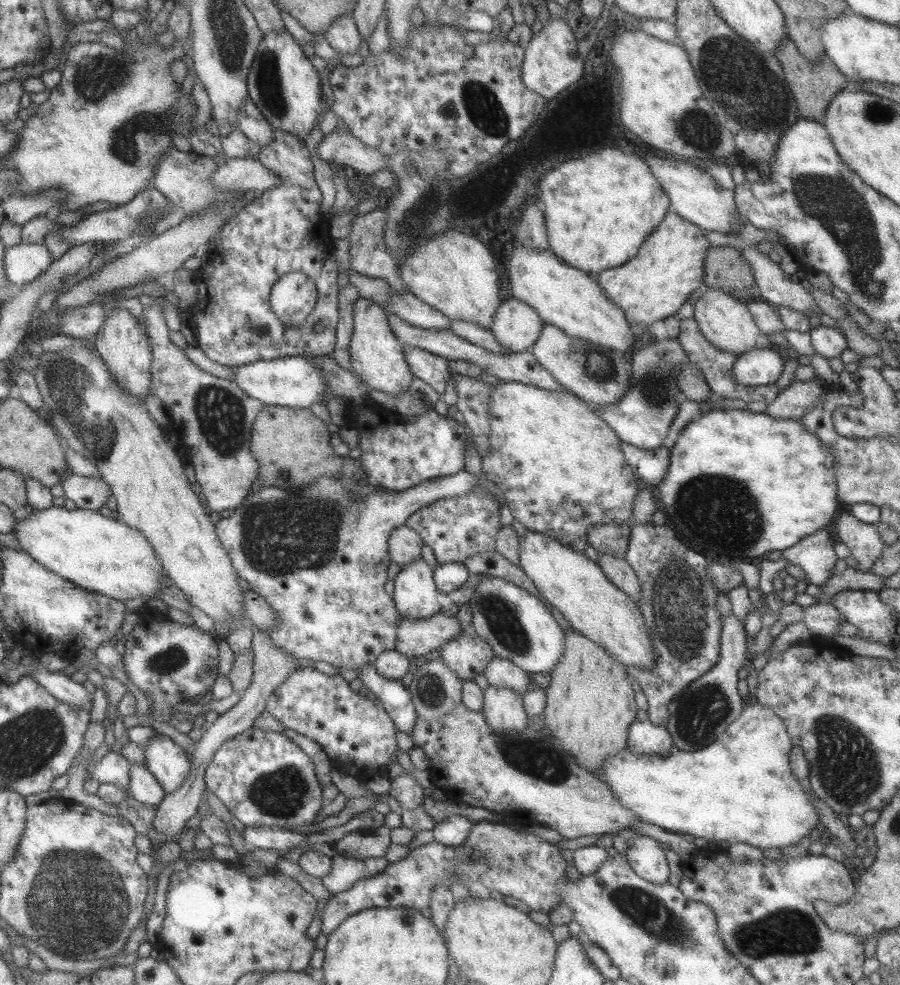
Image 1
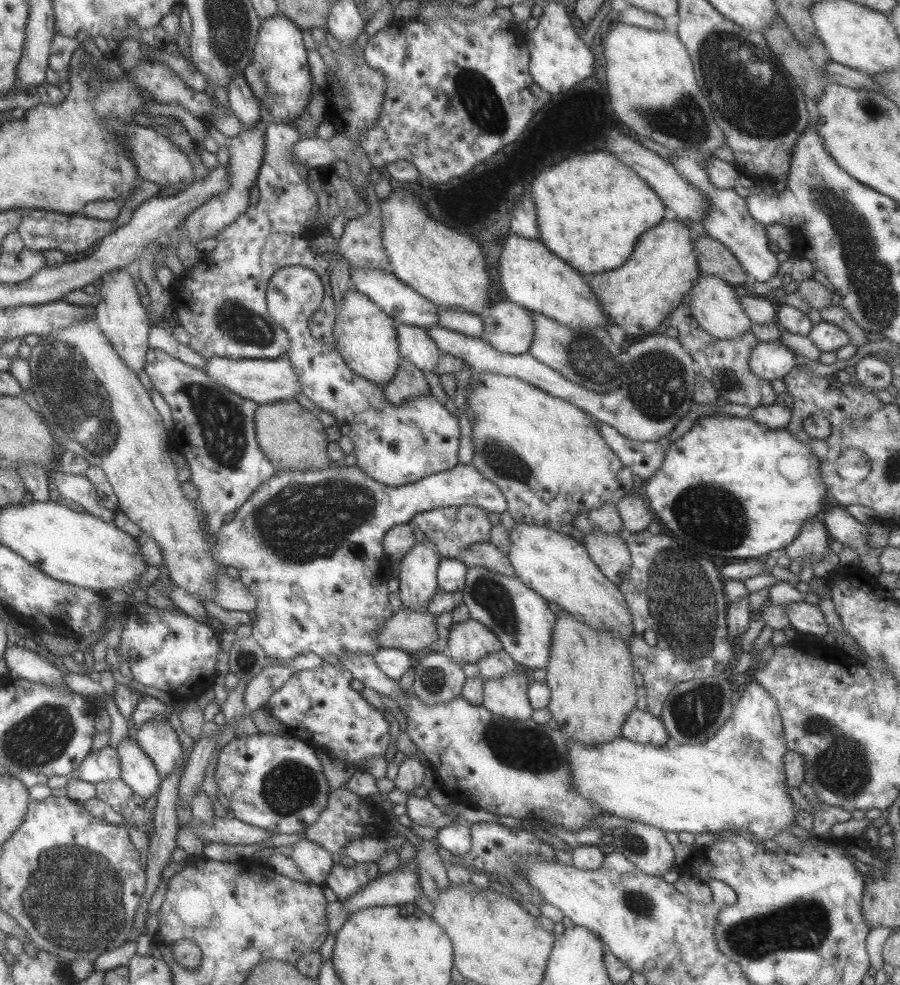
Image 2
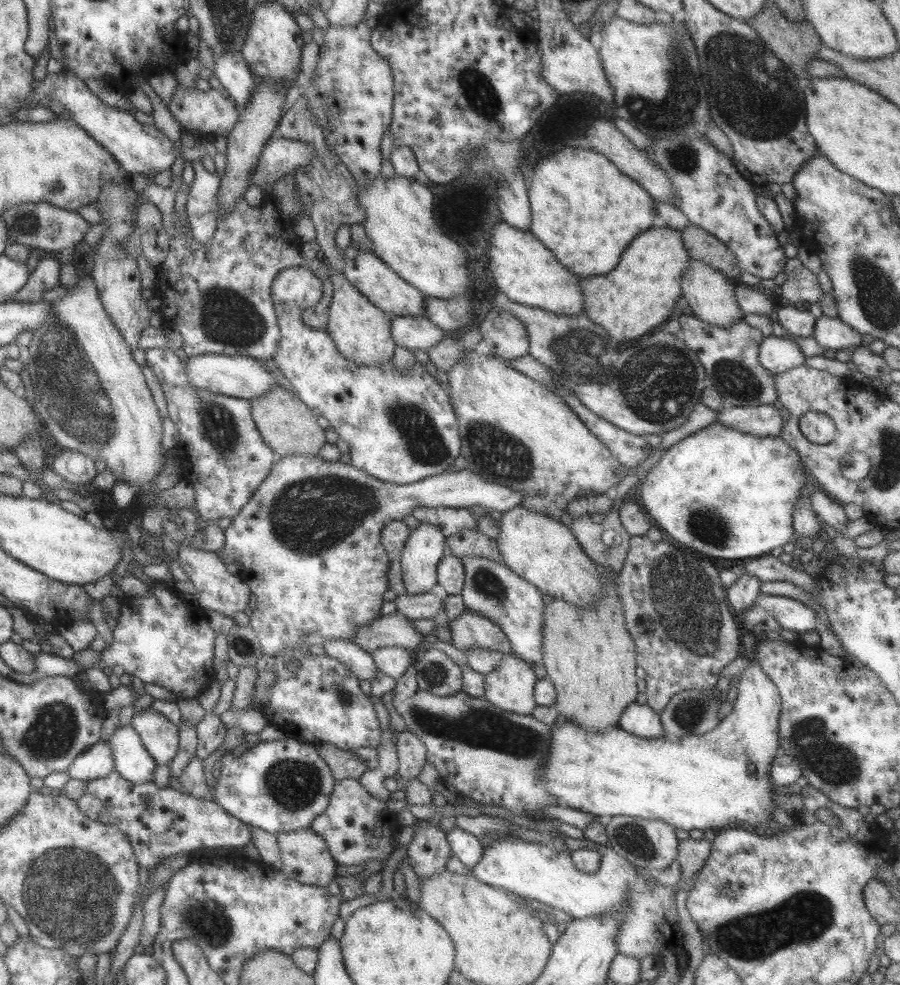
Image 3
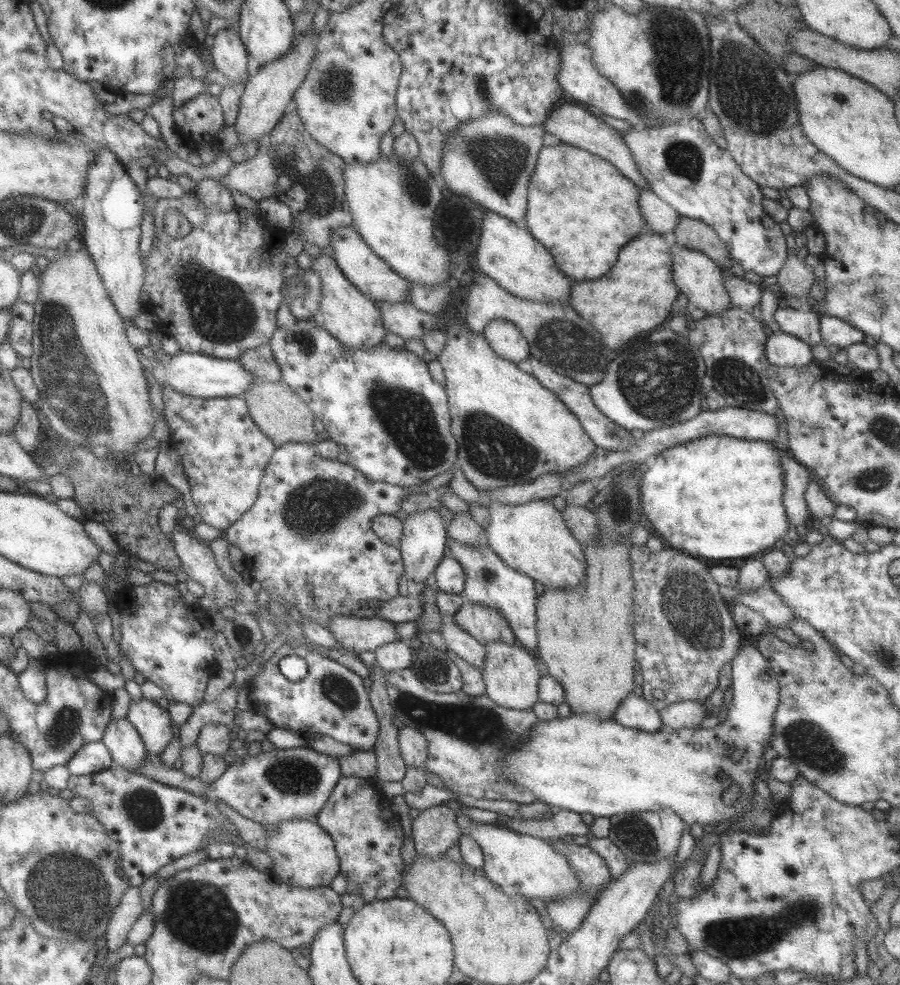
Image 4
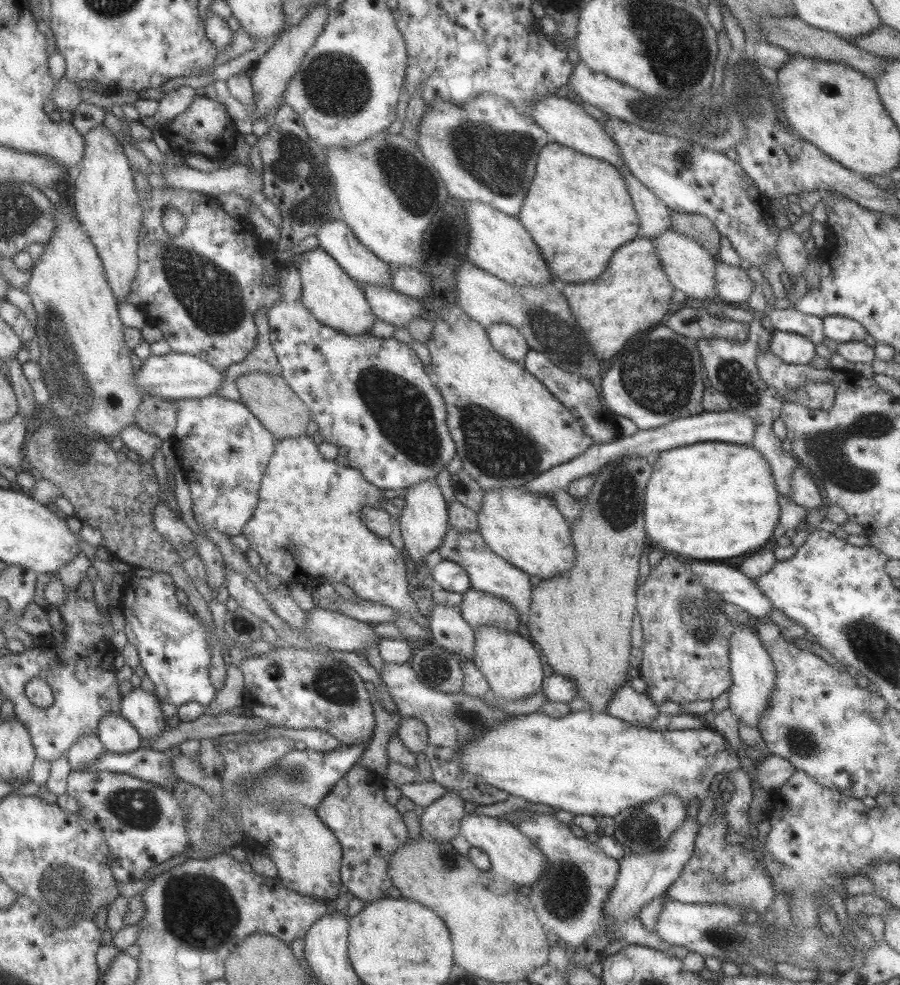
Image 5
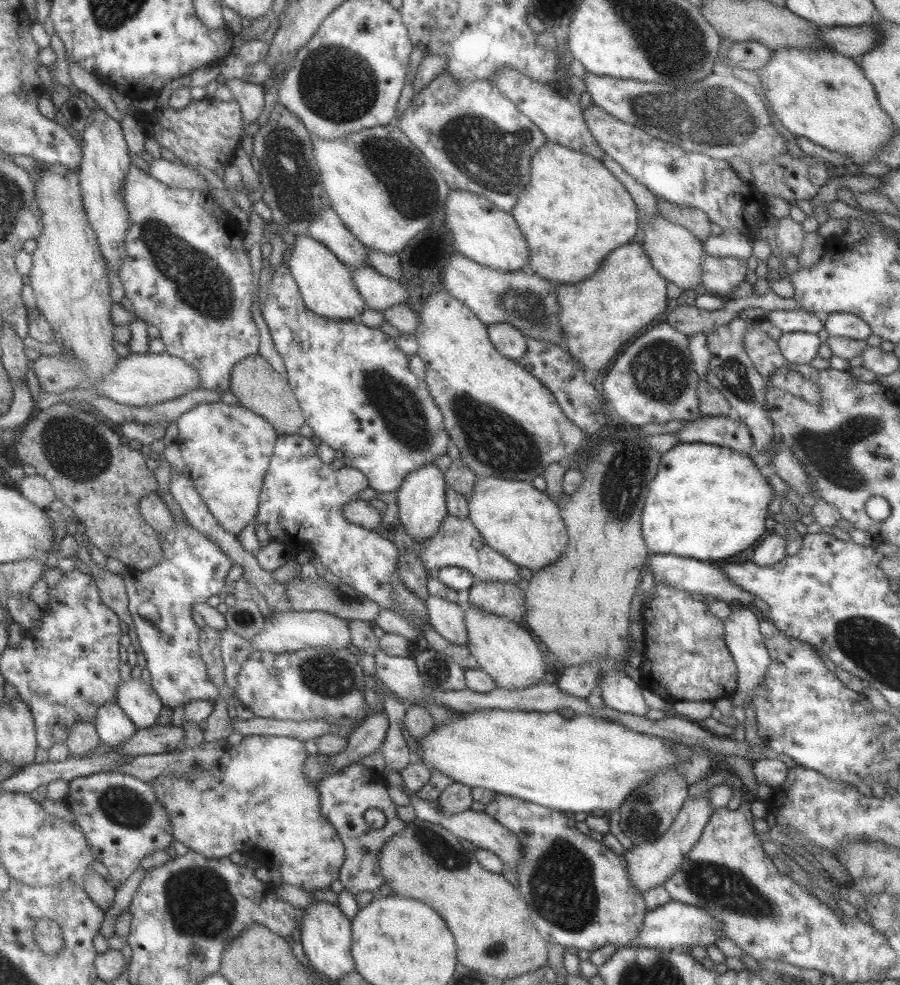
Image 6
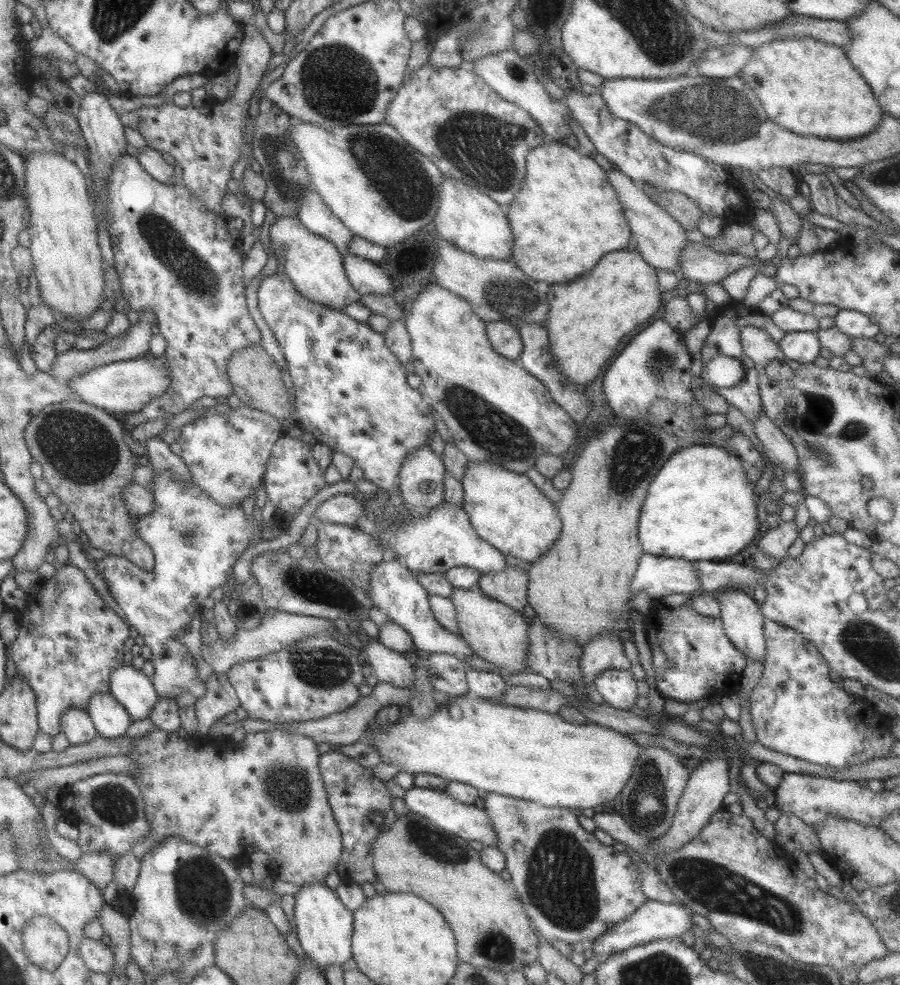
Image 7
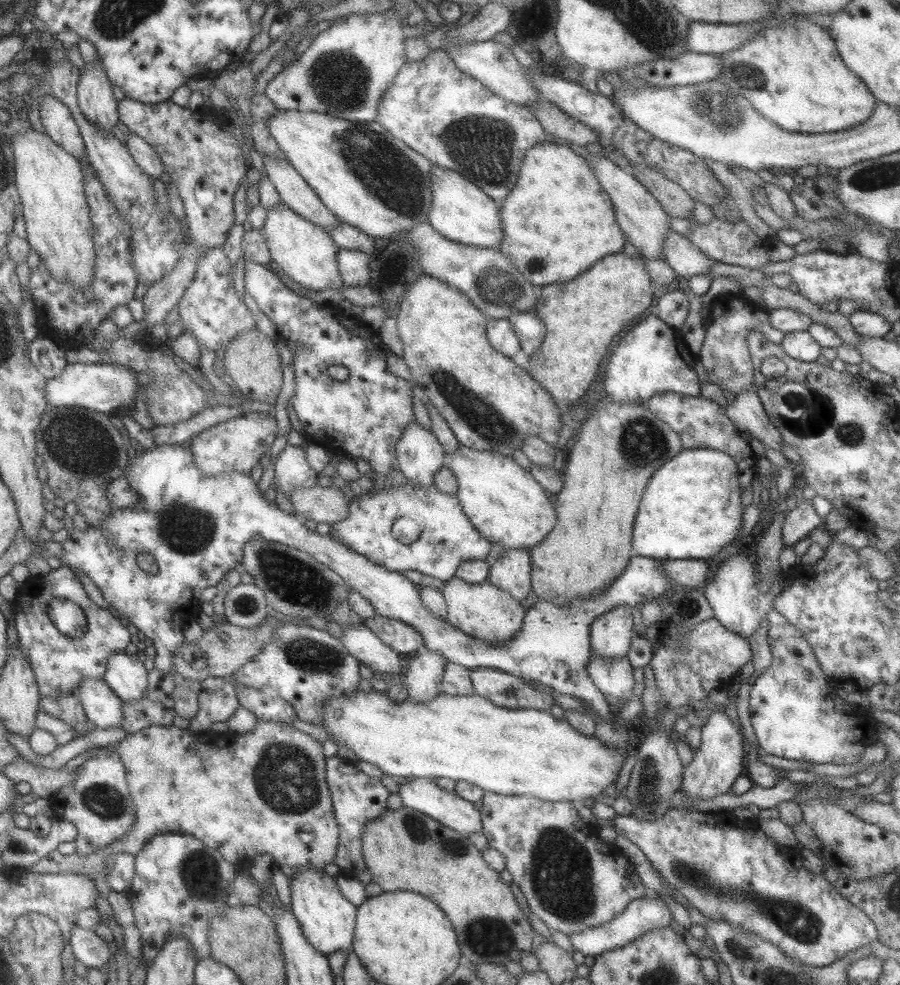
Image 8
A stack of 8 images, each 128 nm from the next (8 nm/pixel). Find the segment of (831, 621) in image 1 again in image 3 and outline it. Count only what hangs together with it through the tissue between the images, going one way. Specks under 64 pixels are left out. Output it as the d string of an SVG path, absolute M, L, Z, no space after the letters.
M759 593L754 605L767 610L779 622L780 629L793 630L798 634L810 632L813 636L815 612L802 602L784 594Z

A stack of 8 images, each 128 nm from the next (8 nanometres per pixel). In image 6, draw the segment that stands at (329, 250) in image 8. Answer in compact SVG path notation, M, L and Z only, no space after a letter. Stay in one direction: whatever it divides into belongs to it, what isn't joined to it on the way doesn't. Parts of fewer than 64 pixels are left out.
M294 236L294 248L284 260L298 287L305 308L329 320L354 320L366 308L353 285L350 269L344 266L321 242L305 236Z

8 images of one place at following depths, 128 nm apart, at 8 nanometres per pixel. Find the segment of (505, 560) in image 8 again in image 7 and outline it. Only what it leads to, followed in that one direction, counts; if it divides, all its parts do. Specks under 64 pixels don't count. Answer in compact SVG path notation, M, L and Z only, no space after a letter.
M505 565L499 572L481 575L475 587L489 598L501 601L515 611L521 611L526 604L528 571Z

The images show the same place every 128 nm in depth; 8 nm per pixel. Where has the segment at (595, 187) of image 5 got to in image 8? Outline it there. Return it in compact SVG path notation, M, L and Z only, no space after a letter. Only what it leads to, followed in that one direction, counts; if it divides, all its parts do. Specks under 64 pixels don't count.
M541 143L527 149L521 161L521 172L511 192L499 207L501 241L499 252L531 285L545 286L553 282L574 280L593 262L607 254L622 253L626 238L617 226L608 194L601 188L587 160L568 147Z

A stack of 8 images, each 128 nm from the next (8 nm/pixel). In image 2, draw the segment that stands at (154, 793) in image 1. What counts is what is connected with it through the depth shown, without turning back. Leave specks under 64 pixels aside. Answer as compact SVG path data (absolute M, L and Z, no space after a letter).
M123 738L116 747L120 780L144 800L157 792L160 777L151 760L143 753L136 740Z

